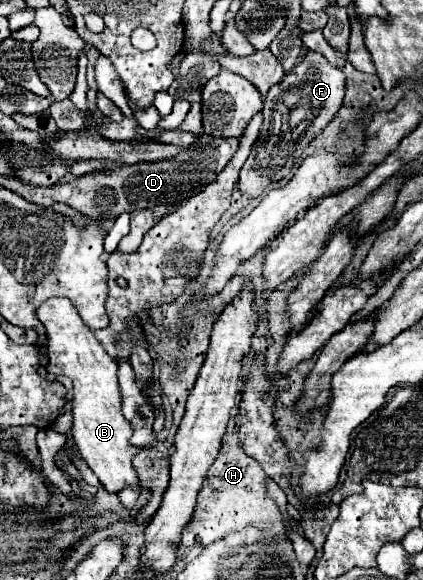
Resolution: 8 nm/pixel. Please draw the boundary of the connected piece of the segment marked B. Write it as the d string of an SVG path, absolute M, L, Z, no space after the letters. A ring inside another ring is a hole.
M49 298L39 310L39 320L47 328L47 372L65 374L73 380L73 438L87 466L97 474L109 494L119 494L125 486L139 488L139 476L133 468L133 456L141 448L129 442L133 426L121 412L121 394L117 384L119 366L105 354L93 332L83 324L67 298Z

